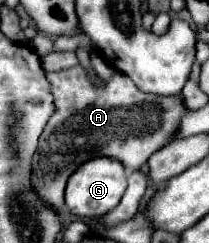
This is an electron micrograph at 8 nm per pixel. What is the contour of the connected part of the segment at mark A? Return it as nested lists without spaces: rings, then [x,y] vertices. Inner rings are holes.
[[[81,65],[47,73],[51,81],[51,93],[55,97],[55,115],[49,119],[45,131],[39,137],[39,149],[33,155],[33,187],[39,197],[53,205],[55,211],[63,211],[63,191],[69,175],[87,159],[107,155],[119,159],[129,171],[137,171],[147,163],[149,155],[175,139],[181,127],[181,117],[189,113],[181,95],[153,95],[143,93],[135,83],[115,71],[111,81],[93,85],[89,73]]]

